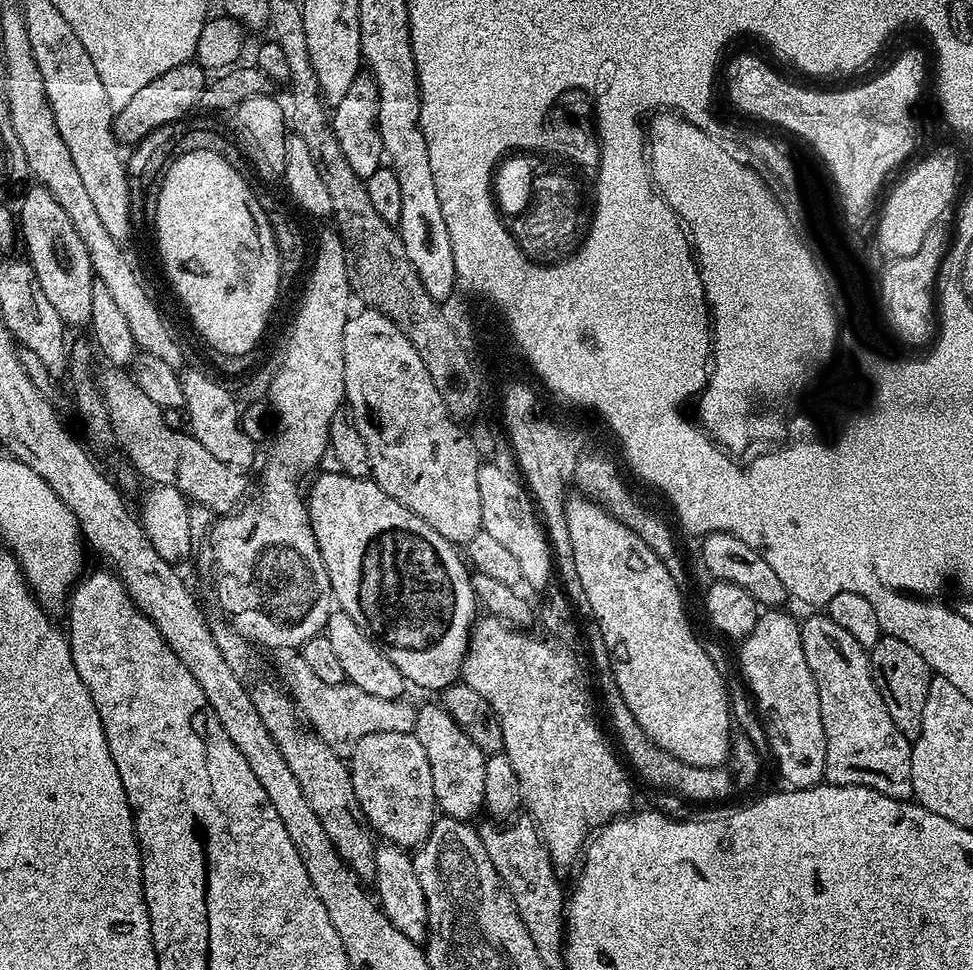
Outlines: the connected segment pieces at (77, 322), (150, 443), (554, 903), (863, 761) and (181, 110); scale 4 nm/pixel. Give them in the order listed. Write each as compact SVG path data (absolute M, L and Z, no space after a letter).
M34 184L28 189L18 208L18 230L26 244L26 258L38 278L38 284L67 327L89 325L91 291L95 272L85 243L74 229L70 216L54 201L44 187Z
M115 366L105 369L101 376L99 373L98 383L110 414L115 447L120 447L128 455L129 462L146 479L153 480L153 485L173 487L191 503L206 506L214 514L237 511L248 492L248 480L244 477L247 475L239 468L228 468L226 462L218 462L218 458L214 458L214 454L187 431L168 426L165 409L149 399L125 369Z
M523 819L516 820L513 824L492 822L496 824L479 825L480 841L482 846L486 846L486 854L490 854L494 870L498 870L506 890L512 896L518 918L522 918L522 926L530 930L530 938L538 942L560 942L566 931L566 892L565 889L560 889L560 884L556 881L558 869L552 863L536 825L531 819Z
M832 616L803 617L800 625L802 634L802 654L806 654L806 666L810 666L810 674L814 674L814 682L818 686L818 706L822 710L822 730L826 734L826 766L824 780L829 784L853 784L870 790L878 790L878 794L886 794L895 800L912 800L912 779L910 778L910 758L912 757L912 741L908 740L898 726L890 718L886 710L886 702L882 702L882 694L878 694L878 686L874 686L872 677L872 661L866 648L860 645L860 640L844 624L839 624Z
M189 62L160 74L149 85L145 85L145 88L138 90L130 101L126 102L126 106L117 109L113 115L112 128L115 130L117 143L124 146L134 144L154 130L180 119L201 101L206 87L204 76L206 74L201 66Z

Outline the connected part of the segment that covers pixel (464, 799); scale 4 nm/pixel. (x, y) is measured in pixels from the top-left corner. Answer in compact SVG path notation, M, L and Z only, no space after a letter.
M433 702L433 704L420 704L416 712L416 738L425 747L426 755L430 764L436 764L440 770L436 776L440 778L440 790L442 800L446 806L443 815L462 820L471 821L472 815L476 811L484 808L484 787L486 786L486 770L484 761L486 759L484 752L470 742L470 738L450 718L450 714L444 709L443 704Z

